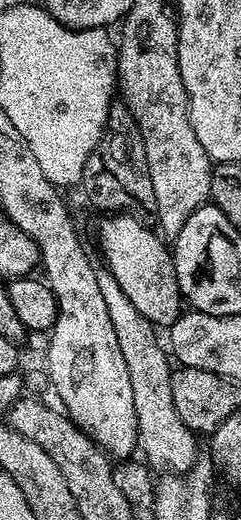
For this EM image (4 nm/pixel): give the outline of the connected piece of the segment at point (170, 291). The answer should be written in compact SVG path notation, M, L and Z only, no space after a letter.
M126 212L102 216L98 222L98 246L102 249L103 260L107 262L103 263L120 288L124 288L124 294L136 312L153 322L155 327L169 328L184 313L182 289L176 280L173 253L167 243L146 225L143 219Z

